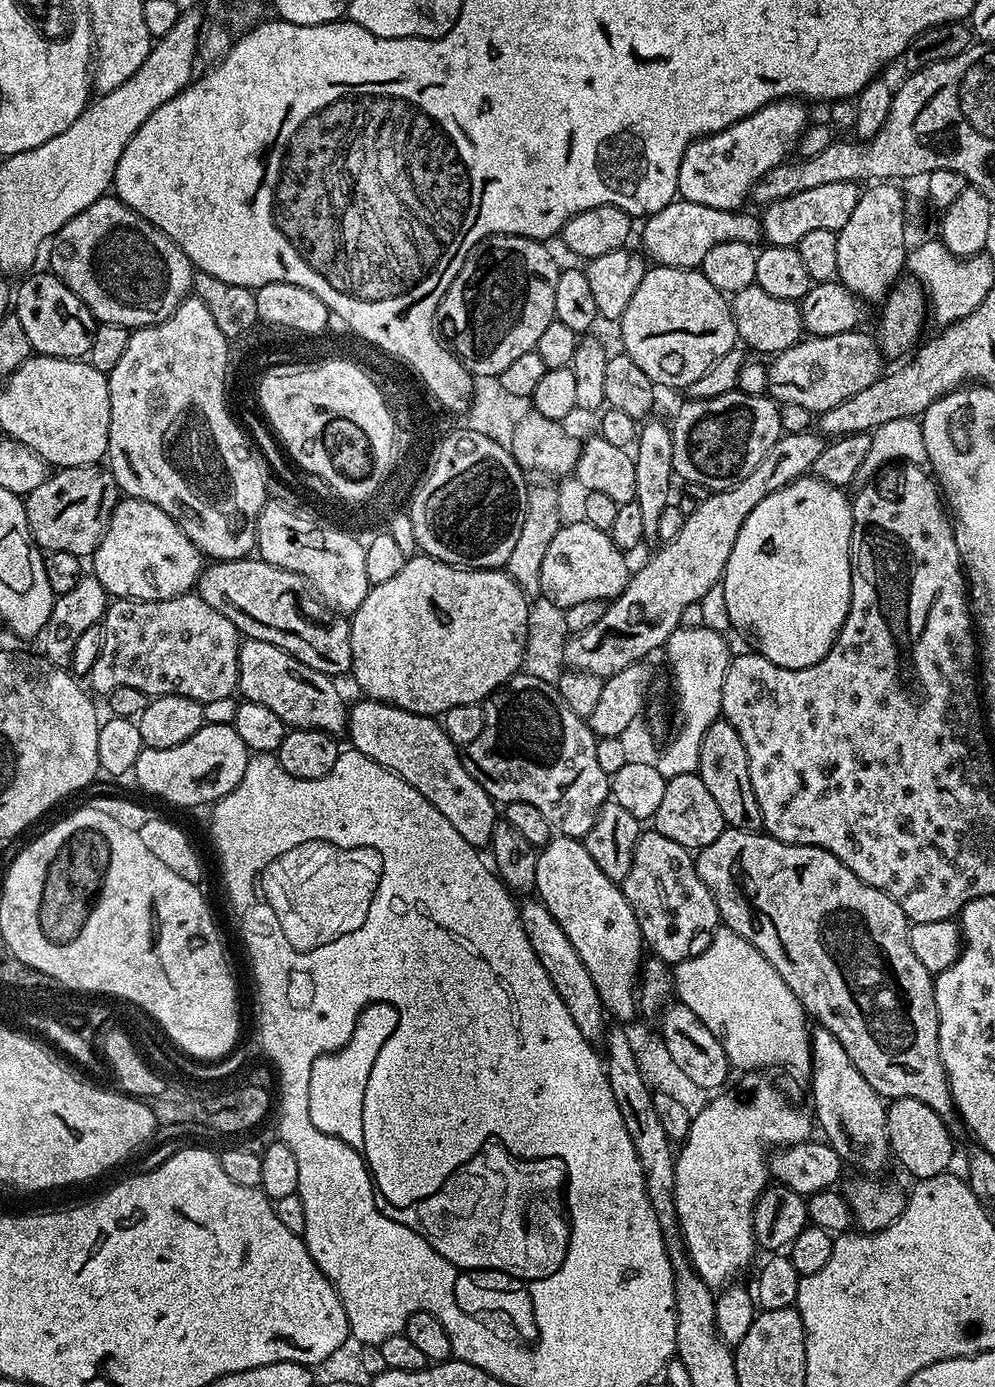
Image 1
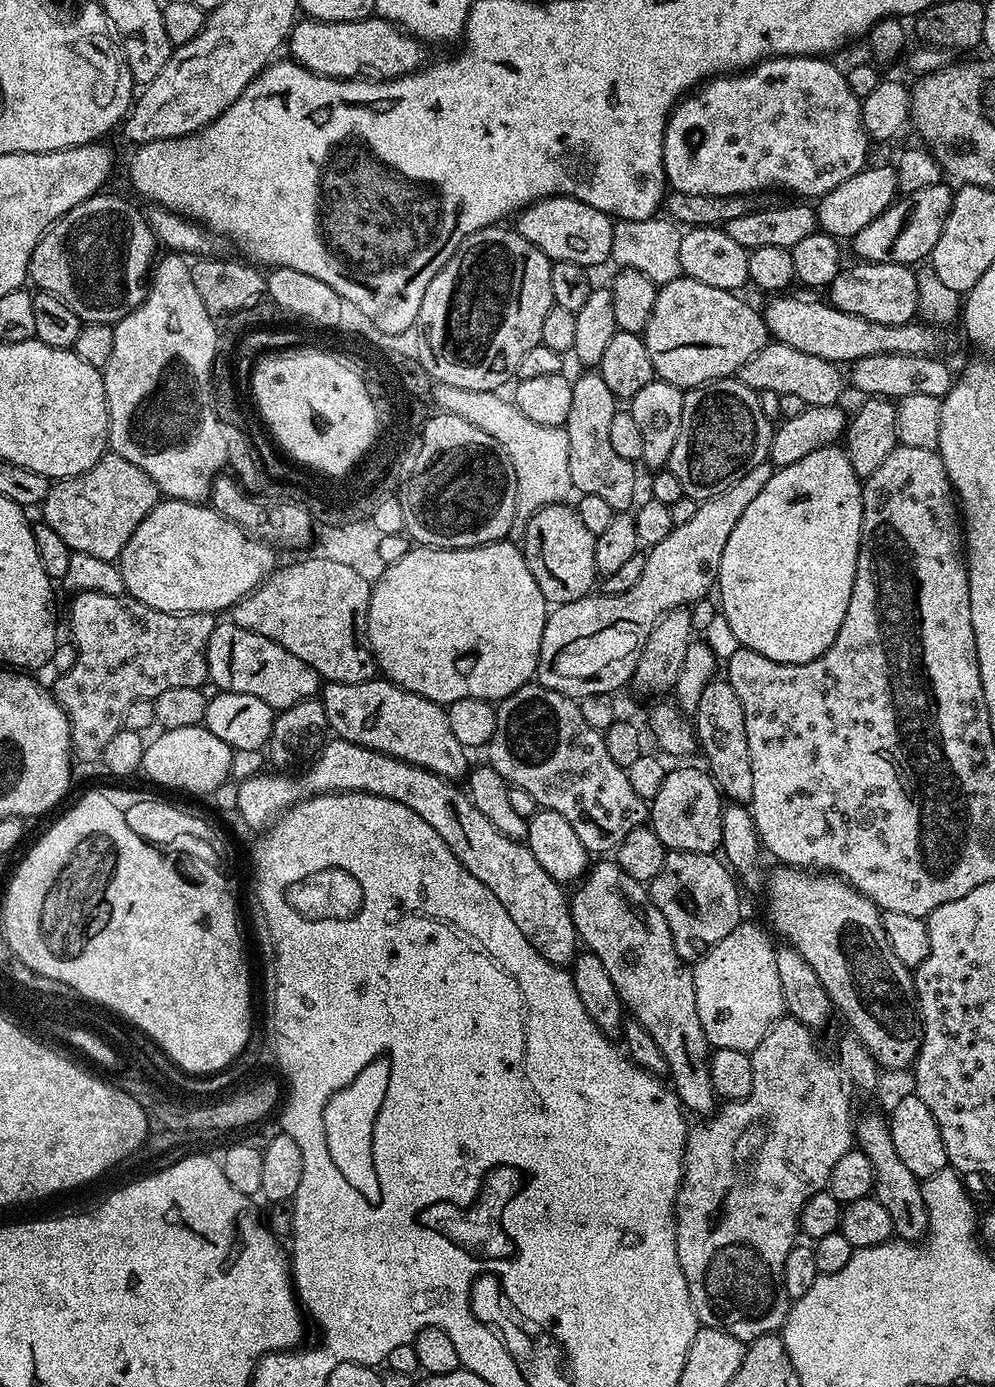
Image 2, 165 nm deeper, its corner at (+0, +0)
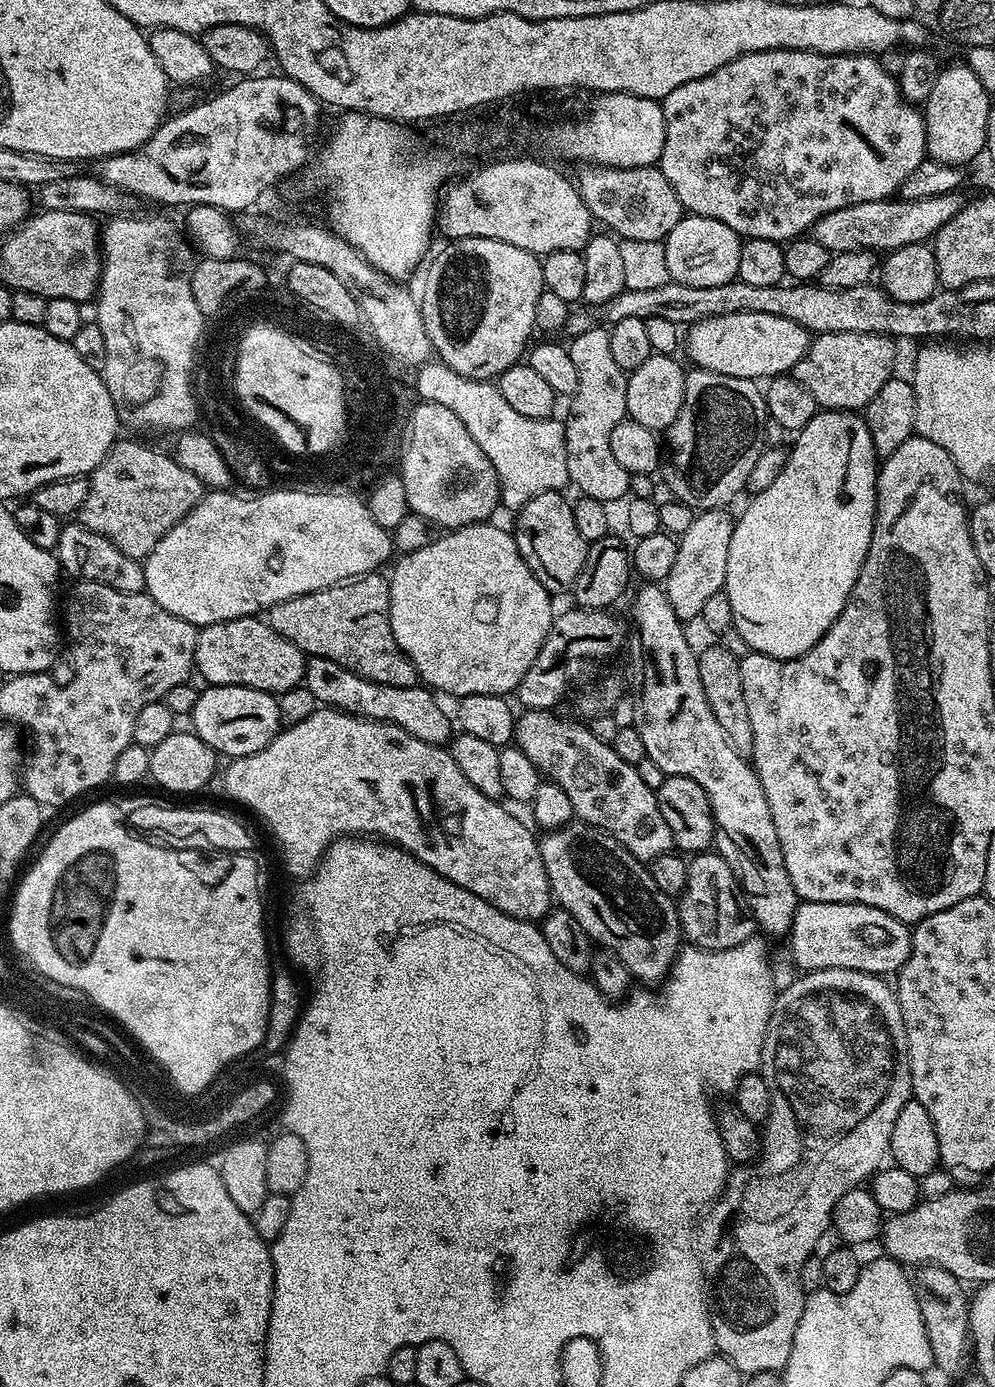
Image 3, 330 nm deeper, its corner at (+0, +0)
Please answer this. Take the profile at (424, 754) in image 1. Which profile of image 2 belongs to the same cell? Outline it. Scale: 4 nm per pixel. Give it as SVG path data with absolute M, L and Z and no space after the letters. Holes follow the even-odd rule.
M383 678L357 684L325 683L322 688L322 699L329 729L339 739L354 742L358 746L366 746L370 750L378 750L382 754L393 756L407 764L413 764L439 776L445 776L453 782L463 781L467 777L470 771L469 753L458 742L458 738L454 738L454 733L450 730L450 718L445 705L430 702Z

